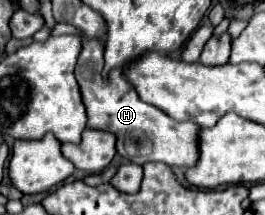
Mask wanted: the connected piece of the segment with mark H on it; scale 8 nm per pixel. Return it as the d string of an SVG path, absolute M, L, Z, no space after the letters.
M84 39L82 53L78 57L78 67L76 67L76 79L88 111L88 127L114 133L118 137L116 141L118 153L128 157L132 163L146 165L150 161L162 161L166 165L182 167L182 169L194 167L200 157L200 149L198 149L200 127L196 123L182 123L170 119L170 115L166 115L162 109L144 103L118 69L112 69L114 73L104 77L102 51L104 49L100 41Z

